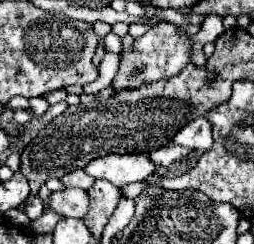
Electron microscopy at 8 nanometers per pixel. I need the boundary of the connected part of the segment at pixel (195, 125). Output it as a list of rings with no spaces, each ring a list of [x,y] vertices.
[[[198,117],[192,123],[188,123],[184,129],[180,129],[174,137],[174,143],[190,147],[190,149],[210,149],[212,147],[212,127],[208,119]]]

